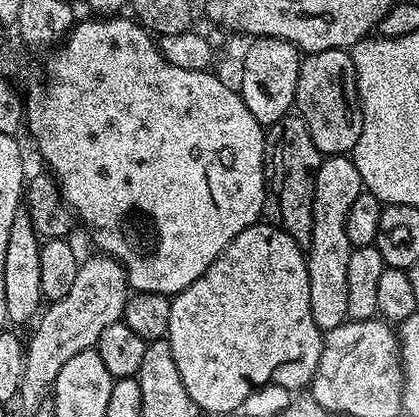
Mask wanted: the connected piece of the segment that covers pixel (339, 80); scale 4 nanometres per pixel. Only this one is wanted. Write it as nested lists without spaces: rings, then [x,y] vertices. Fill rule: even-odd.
[[[325,49],[302,56],[297,73],[294,110],[299,111],[302,126],[311,134],[310,146],[320,156],[347,155],[355,148],[357,137],[361,137],[363,106],[359,103],[357,77],[350,50]]]

